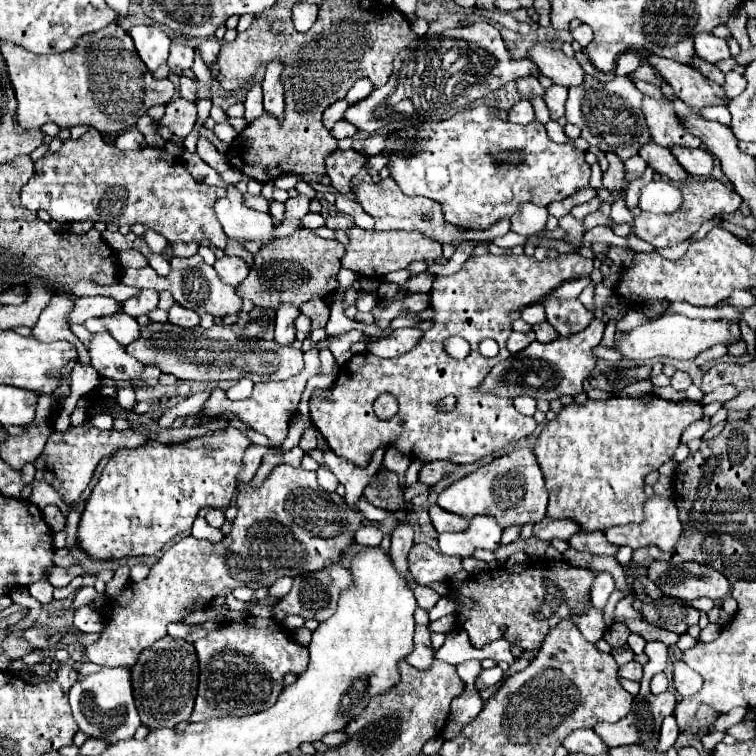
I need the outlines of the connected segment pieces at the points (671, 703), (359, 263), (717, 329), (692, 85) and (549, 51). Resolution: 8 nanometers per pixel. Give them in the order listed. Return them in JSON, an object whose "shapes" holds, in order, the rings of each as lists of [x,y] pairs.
{"shapes":[[[[672,692],[650,694],[648,698],[634,698],[632,710],[626,718],[616,724],[602,722],[594,726],[594,732],[608,742],[608,746],[624,746],[624,744],[638,744],[646,750],[654,750],[660,738],[660,726],[666,716],[672,714],[676,706],[676,696]]],[[[352,226],[346,230],[350,236],[350,244],[346,246],[346,254],[342,258],[342,266],[368,278],[382,278],[390,272],[404,270],[414,260],[434,260],[442,256],[442,246],[438,242],[432,242],[430,238],[424,238],[416,232],[376,232],[376,230],[360,230],[358,226]]],[[[664,314],[648,324],[634,328],[630,334],[622,334],[624,340],[616,340],[616,350],[626,358],[636,360],[652,360],[652,358],[674,358],[674,360],[692,360],[700,352],[716,346],[716,344],[730,344],[730,324],[726,320],[700,320],[700,318],[686,318],[680,314]]],[[[644,56],[644,58],[662,74],[662,78],[672,86],[674,94],[696,112],[706,106],[718,106],[718,104],[728,106],[724,90],[716,82],[704,78],[696,68],[674,60],[664,60],[660,56]]],[[[534,44],[528,52],[528,58],[548,76],[554,84],[572,88],[584,82],[584,70],[576,58],[568,58],[562,50],[550,48],[546,44]]]]}

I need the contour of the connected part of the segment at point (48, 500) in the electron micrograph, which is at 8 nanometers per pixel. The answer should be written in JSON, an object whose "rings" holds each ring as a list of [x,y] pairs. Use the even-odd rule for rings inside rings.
{"rings":[[[42,480],[42,482],[38,482],[38,484],[32,482],[30,486],[32,486],[30,502],[38,506],[39,509],[42,510],[48,506],[48,504],[54,504],[54,506],[58,506],[64,514],[68,514],[68,508],[64,508],[62,500],[58,498],[58,492],[54,492],[54,490],[50,488],[50,484],[46,484],[46,482]]]}

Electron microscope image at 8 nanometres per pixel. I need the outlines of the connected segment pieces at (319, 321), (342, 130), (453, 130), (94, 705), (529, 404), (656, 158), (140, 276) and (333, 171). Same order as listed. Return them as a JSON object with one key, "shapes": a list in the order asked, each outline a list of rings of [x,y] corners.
{"shapes":[[[[320,298],[318,300],[312,300],[312,302],[306,302],[300,310],[312,320],[312,330],[324,328],[326,322],[328,322],[328,316],[330,316],[330,308]]],[[[340,120],[340,122],[334,124],[334,128],[332,128],[330,132],[332,132],[332,136],[334,136],[336,140],[344,140],[344,138],[354,138],[356,132],[358,132],[358,128],[352,126],[352,124],[346,122],[346,120]]],[[[476,106],[460,110],[448,120],[426,122],[418,130],[410,130],[410,138],[400,138],[398,132],[390,136],[390,146],[384,150],[390,156],[390,174],[406,196],[424,196],[442,206],[444,220],[466,228],[484,230],[500,220],[510,218],[520,204],[532,202],[548,206],[556,200],[574,196],[578,190],[590,186],[590,166],[584,162],[584,152],[570,144],[556,144],[546,136],[544,124],[512,124],[496,118],[496,108]]],[[[82,662],[78,668],[78,680],[70,690],[70,706],[80,732],[84,732],[88,738],[104,740],[106,744],[116,744],[120,740],[132,738],[142,724],[134,706],[128,668],[122,666],[106,668],[92,662]]],[[[523,394],[522,396],[518,396],[513,400],[513,404],[520,413],[526,416],[533,416],[537,410],[537,402],[534,398],[528,396],[527,394]]],[[[648,142],[640,148],[640,158],[660,176],[666,176],[670,180],[688,180],[690,174],[680,166],[680,162],[672,156],[670,150],[656,146],[654,142]]],[[[194,254],[190,258],[172,258],[170,260],[170,274],[164,276],[164,278],[158,276],[150,266],[142,268],[142,270],[126,268],[120,274],[120,282],[134,286],[134,288],[154,288],[158,292],[168,290],[180,306],[190,308],[198,314],[208,312],[212,316],[228,316],[228,314],[242,312],[242,300],[236,294],[236,290],[232,286],[224,286],[224,282],[220,282],[216,270],[212,266],[208,266],[202,260],[202,256],[198,256],[198,254]]],[[[338,150],[326,158],[326,170],[332,180],[332,186],[340,194],[352,198],[354,202],[358,202],[358,198],[352,190],[352,180],[354,180],[354,176],[360,174],[362,166],[364,166],[364,156],[358,154],[356,150],[346,150],[346,152]]]]}

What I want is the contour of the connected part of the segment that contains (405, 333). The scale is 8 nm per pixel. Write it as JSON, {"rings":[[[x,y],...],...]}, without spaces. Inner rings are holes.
{"rings":[[[400,328],[376,342],[368,342],[368,352],[380,358],[394,358],[412,350],[418,344],[420,336],[422,336],[420,328]]]}

